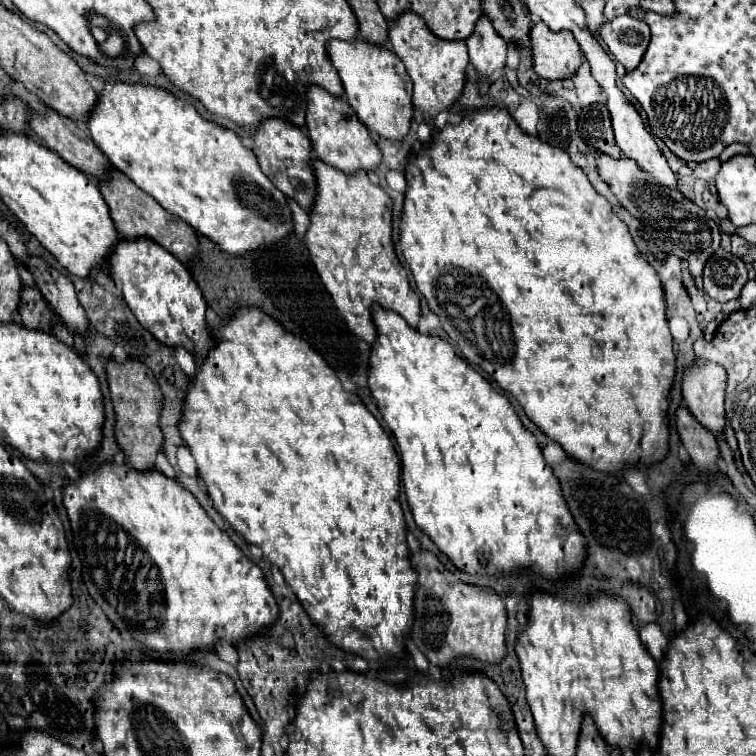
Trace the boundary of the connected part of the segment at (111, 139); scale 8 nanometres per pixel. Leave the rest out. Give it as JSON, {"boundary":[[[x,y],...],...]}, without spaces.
{"boundary":[[[119,81],[105,83],[105,91],[99,95],[99,105],[87,129],[95,145],[107,153],[107,159],[117,171],[125,173],[139,189],[157,199],[163,209],[187,221],[197,233],[209,237],[225,253],[245,255],[293,233],[295,223],[287,197],[261,171],[255,153],[247,149],[233,131],[205,121],[191,103],[177,99],[165,89],[125,85]]]}

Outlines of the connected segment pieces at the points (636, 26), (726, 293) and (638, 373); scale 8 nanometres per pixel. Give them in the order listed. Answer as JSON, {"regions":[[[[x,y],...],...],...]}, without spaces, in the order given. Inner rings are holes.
{"regions":[[[[629,15],[607,21],[599,33],[609,47],[609,53],[613,53],[613,57],[623,63],[627,71],[633,71],[641,63],[651,39],[651,31],[645,21]]],[[[717,249],[707,259],[707,265],[703,269],[703,289],[711,299],[719,303],[737,299],[745,283],[747,267],[737,255],[725,249]]],[[[479,109],[469,111],[461,125],[447,123],[427,147],[415,153],[415,159],[407,163],[407,193],[401,215],[401,249],[405,263],[409,265],[415,285],[427,299],[431,311],[439,317],[445,333],[471,363],[479,365],[495,383],[511,393],[523,407],[525,415],[535,423],[549,439],[559,443],[563,451],[575,461],[583,461],[603,473],[621,475],[625,467],[655,465],[669,453],[669,393],[675,379],[675,353],[673,337],[665,317],[665,293],[663,283],[655,269],[635,247],[627,225],[619,221],[611,209],[611,203],[599,195],[589,183],[587,175],[569,159],[561,149],[527,135],[511,119],[505,109]]]]}

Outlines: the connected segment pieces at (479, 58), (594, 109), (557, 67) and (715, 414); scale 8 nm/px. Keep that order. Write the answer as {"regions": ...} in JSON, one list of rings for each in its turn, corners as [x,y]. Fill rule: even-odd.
{"regions":[[[[481,15],[475,33],[465,43],[469,47],[471,65],[481,77],[491,79],[505,69],[507,43],[499,35],[495,35],[495,29],[485,15]]],[[[587,105],[583,107],[585,111],[579,117],[579,135],[581,139],[591,145],[593,149],[611,155],[613,159],[621,157],[619,145],[615,145],[613,129],[611,129],[611,119],[607,113],[605,105]]],[[[543,21],[531,27],[531,51],[537,75],[547,81],[571,79],[583,63],[575,37],[567,31],[555,33]]],[[[695,359],[691,367],[687,367],[685,377],[683,377],[683,399],[687,409],[693,413],[693,417],[705,425],[715,437],[719,437],[725,431],[725,387],[727,387],[727,373],[721,365],[711,363],[711,361],[699,361]]]]}

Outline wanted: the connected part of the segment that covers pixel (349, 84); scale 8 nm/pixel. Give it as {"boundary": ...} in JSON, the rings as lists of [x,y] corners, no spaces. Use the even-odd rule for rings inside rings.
{"boundary":[[[333,39],[327,45],[327,53],[335,69],[339,71],[349,105],[367,125],[367,129],[371,129],[379,137],[401,141],[409,133],[413,119],[413,81],[407,75],[403,61],[391,49],[365,41],[347,43],[341,39]]]}

